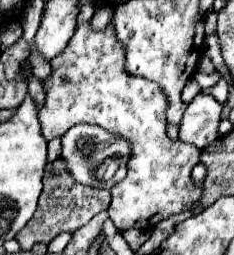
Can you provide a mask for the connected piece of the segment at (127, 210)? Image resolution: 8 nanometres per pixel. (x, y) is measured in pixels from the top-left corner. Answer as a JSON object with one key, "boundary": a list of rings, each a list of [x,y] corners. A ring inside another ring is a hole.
{"boundary":[[[89,21],[77,25],[65,51],[49,63],[51,75],[43,81],[45,103],[39,109],[41,133],[47,141],[63,137],[77,123],[99,125],[129,141],[131,157],[127,175],[113,185],[113,199],[107,209],[109,219],[119,231],[131,227],[153,229],[163,219],[189,211],[201,199],[201,185],[193,183],[191,169],[199,163],[202,150],[167,137],[169,99],[153,81],[127,73],[125,45],[117,41],[111,23],[105,31],[93,31]]]}

